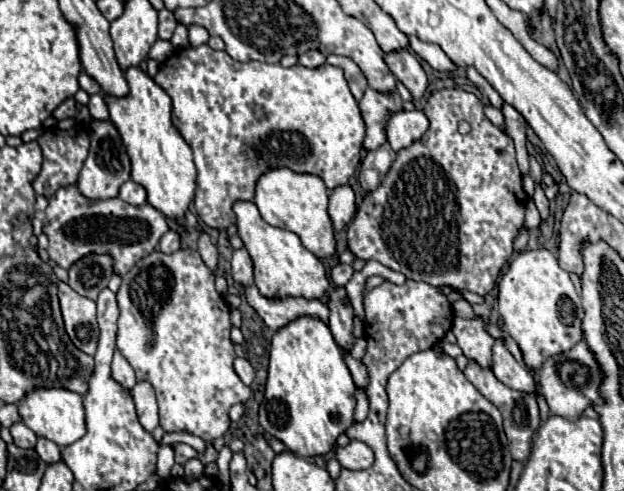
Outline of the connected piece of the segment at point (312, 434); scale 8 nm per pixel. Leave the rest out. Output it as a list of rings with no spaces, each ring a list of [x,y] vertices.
[[[301,315],[281,327],[271,339],[269,377],[259,425],[271,437],[281,439],[289,451],[313,457],[335,447],[337,437],[353,423],[353,409],[355,383],[329,327],[311,315]]]

